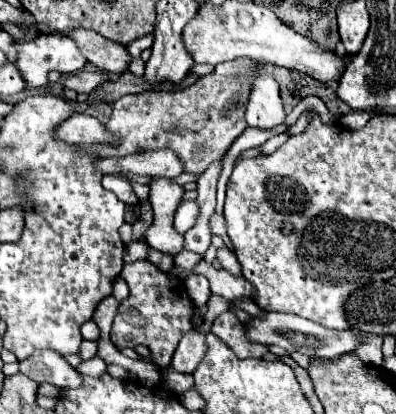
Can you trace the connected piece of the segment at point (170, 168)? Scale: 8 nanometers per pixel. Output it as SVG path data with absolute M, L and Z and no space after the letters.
M147 150L141 156L125 156L119 160L121 168L143 176L167 176L177 178L185 172L181 158L173 150Z

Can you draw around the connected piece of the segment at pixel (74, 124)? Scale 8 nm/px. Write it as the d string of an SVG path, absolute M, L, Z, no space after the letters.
M73 114L57 128L57 138L71 144L115 144L119 138L105 130L105 126L87 114Z

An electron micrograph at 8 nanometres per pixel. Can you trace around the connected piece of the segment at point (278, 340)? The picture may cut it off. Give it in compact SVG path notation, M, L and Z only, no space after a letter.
M267 312L265 320L253 318L251 326L245 326L245 328L247 328L249 340L253 340L253 342L277 344L277 346L285 348L287 352L297 350L305 356L319 356L319 358L337 358L341 354L355 352L355 348L365 342L365 338L351 328L349 330L329 330L317 322L299 318L295 314L279 314L279 312Z

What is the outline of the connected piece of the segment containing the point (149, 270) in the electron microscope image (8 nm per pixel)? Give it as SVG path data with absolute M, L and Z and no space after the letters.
M137 260L123 266L121 272L123 280L129 284L129 298L121 302L113 328L111 328L111 341L116 347L134 348L144 345L151 350L151 360L157 368L167 368L171 356L177 348L179 338L193 330L191 316L195 306L191 298L187 298L187 290L183 290L183 280L177 276L159 270L149 260Z

